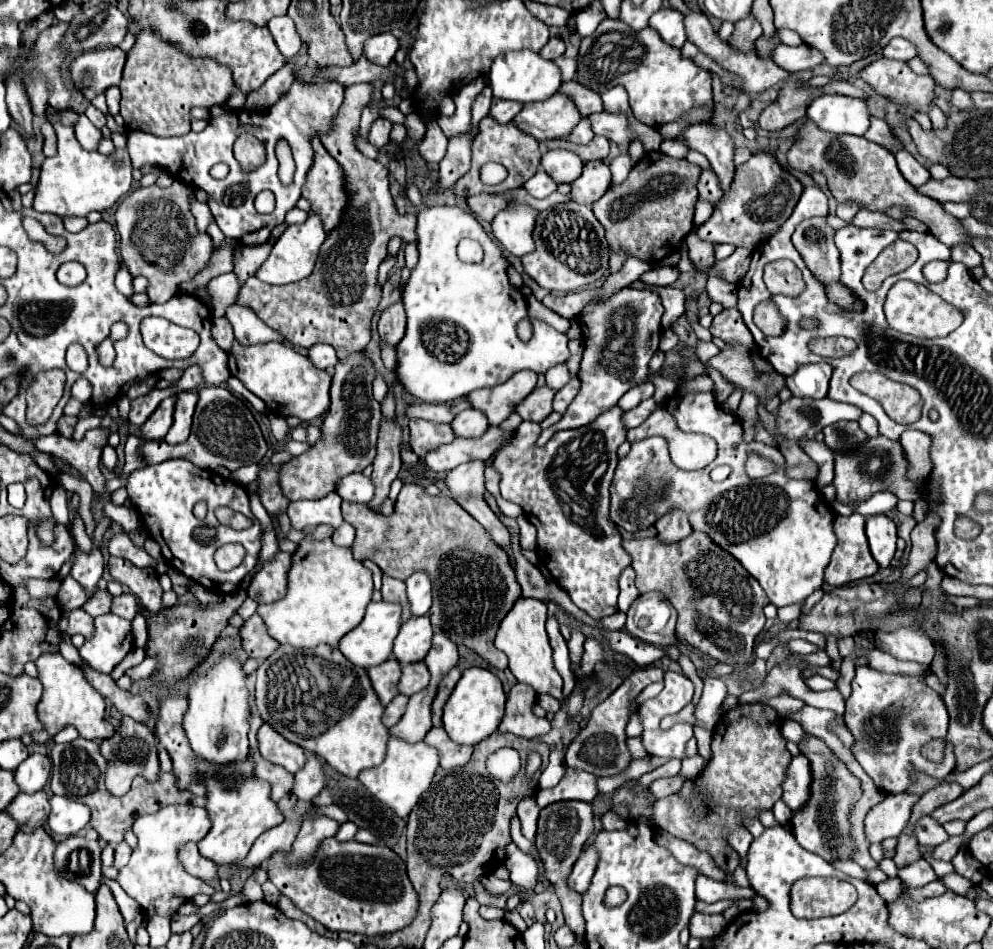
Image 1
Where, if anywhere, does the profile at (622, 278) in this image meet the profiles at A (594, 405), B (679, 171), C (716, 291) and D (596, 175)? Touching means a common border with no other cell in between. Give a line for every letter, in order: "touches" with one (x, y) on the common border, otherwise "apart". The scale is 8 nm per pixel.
A: touches (613, 294)
B: touches (641, 258)
C: apart
D: apart

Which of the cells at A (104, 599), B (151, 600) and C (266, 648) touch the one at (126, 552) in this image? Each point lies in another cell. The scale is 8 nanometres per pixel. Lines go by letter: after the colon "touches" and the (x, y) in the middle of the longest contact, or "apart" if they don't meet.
A: apart
B: touches (135, 564)
C: apart

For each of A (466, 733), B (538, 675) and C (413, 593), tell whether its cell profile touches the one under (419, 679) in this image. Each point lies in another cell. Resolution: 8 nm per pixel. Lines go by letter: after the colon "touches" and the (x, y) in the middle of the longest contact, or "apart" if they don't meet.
A: apart
B: apart
C: apart

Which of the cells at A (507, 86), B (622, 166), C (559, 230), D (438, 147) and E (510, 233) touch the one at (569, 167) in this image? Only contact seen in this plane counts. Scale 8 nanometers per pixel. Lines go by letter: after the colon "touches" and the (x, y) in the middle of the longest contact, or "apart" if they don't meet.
A: apart
B: apart
C: apart
D: apart
E: apart

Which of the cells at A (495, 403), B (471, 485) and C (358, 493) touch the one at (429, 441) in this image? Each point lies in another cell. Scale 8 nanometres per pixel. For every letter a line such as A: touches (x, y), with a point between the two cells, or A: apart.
A: apart
B: apart
C: apart

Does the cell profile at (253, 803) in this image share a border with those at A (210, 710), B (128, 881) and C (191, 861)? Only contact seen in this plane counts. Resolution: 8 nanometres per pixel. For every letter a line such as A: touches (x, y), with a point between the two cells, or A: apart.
A: touches (224, 764)
B: touches (209, 828)
C: touches (204, 856)

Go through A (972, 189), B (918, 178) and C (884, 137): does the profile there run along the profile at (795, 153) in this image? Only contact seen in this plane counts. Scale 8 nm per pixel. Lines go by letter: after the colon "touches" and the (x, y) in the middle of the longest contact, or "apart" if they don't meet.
A: touches (927, 196)
B: touches (902, 174)
C: touches (874, 142)

